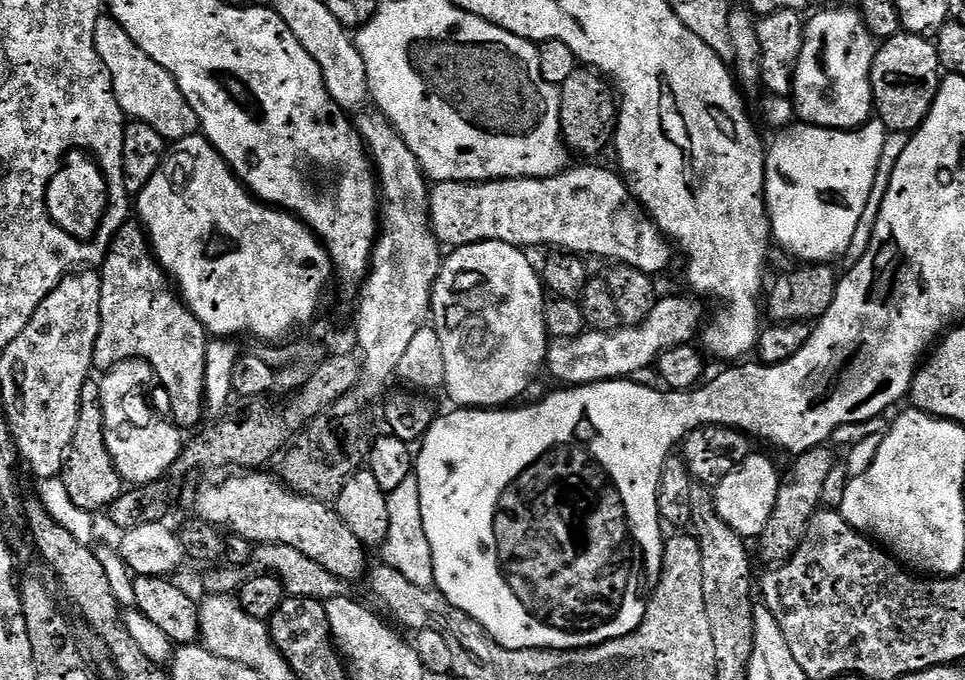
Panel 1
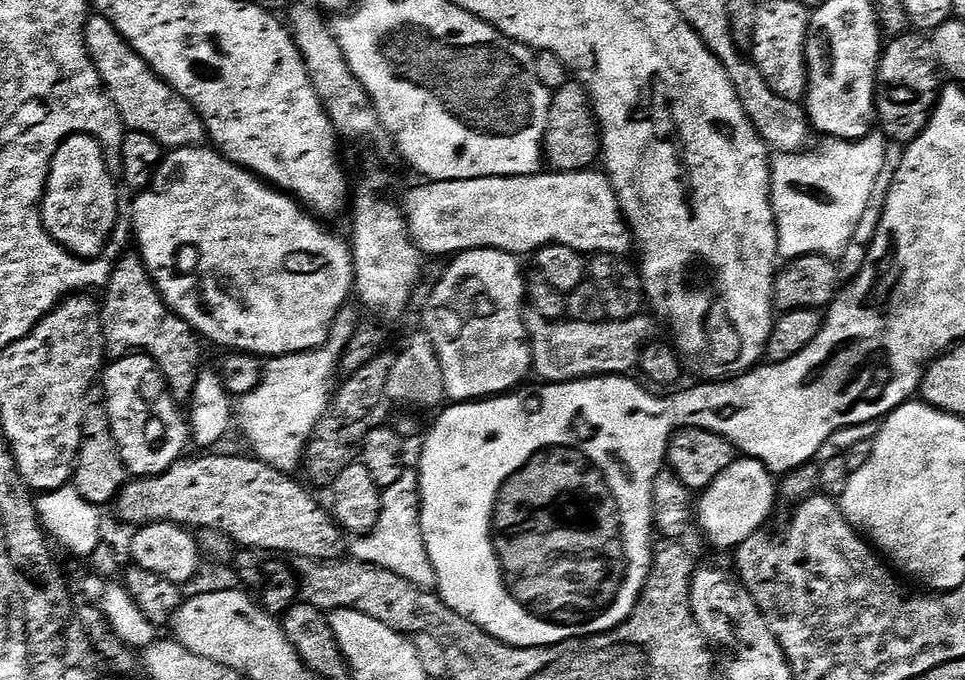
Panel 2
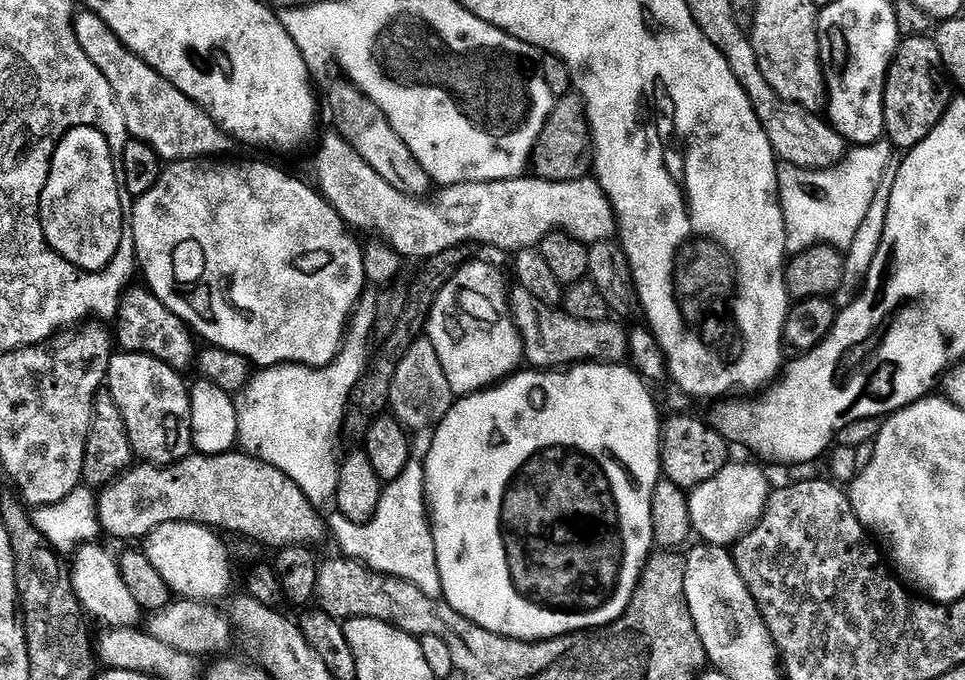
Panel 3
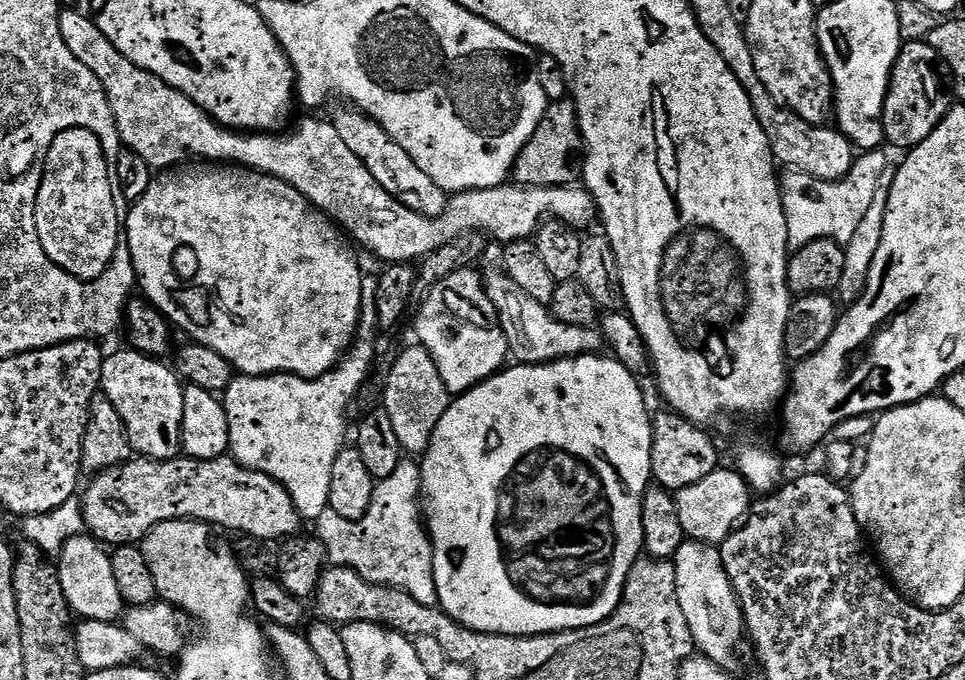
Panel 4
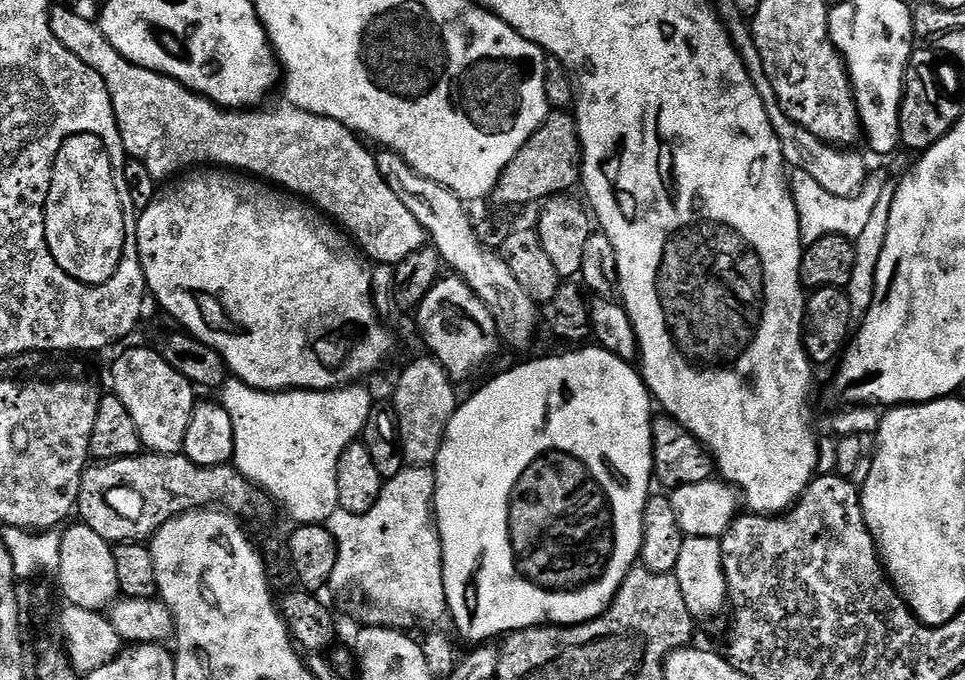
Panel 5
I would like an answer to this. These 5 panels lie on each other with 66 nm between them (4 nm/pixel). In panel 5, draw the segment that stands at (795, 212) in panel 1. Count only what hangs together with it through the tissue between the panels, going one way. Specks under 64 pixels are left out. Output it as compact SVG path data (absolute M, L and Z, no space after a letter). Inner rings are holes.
M793 171L790 176L790 187L794 206L798 210L798 222L800 223L800 239L805 245L818 242L818 238L827 236L845 236L847 240L855 242L866 230L870 223L870 214L874 214L874 205L882 194L882 186L890 179L889 173L880 172L869 175L863 188L854 196L839 196L830 194L830 190L822 190L814 178L805 172Z

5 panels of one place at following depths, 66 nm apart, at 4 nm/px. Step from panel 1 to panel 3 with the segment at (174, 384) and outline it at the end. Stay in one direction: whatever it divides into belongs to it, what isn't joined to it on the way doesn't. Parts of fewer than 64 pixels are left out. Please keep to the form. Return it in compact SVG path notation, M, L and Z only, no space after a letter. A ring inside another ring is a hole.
M129 287L119 297L120 308L114 321L115 343L125 352L145 352L147 356L166 362L166 366L170 366L176 372L186 373L191 364L193 367L198 356L197 341L192 329L182 323L154 293L148 291L147 287L139 287Z

